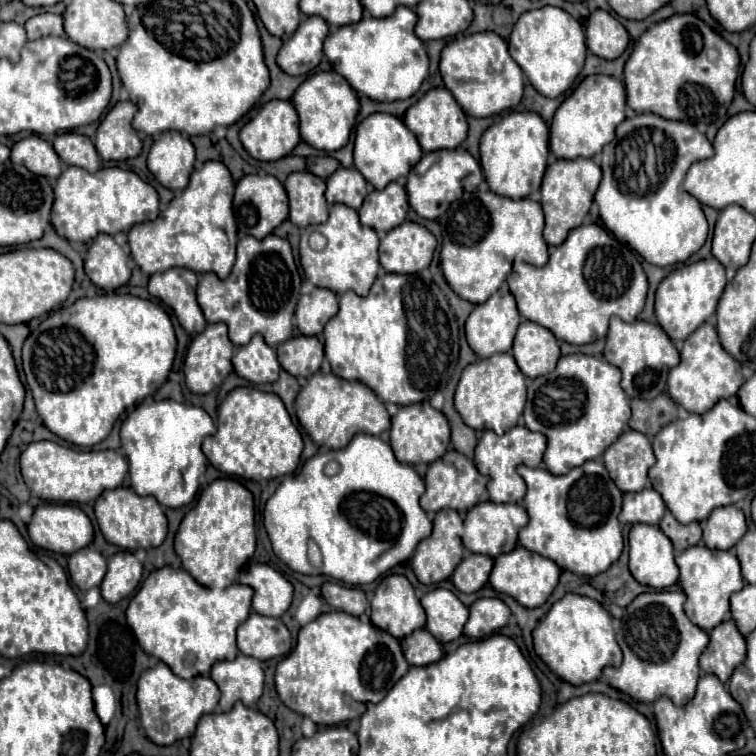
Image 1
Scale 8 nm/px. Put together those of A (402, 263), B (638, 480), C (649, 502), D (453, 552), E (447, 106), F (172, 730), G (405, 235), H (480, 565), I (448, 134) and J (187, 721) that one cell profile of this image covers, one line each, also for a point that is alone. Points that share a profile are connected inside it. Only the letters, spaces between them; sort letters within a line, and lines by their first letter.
A G
B
C
D
E I
F J
H

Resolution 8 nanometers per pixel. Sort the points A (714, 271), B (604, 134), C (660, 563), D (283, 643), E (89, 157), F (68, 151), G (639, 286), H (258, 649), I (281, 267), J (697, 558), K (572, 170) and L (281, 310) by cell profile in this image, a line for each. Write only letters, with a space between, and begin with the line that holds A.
A
B
C
D H
E F
G
I L
J
K

